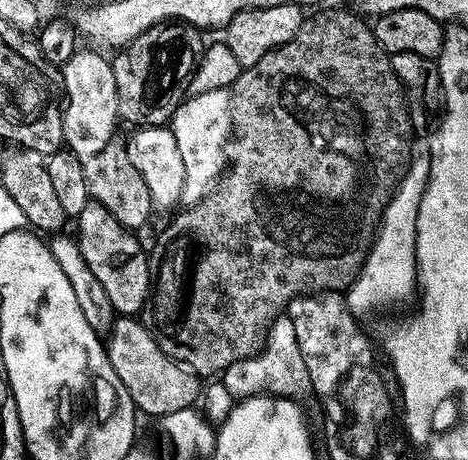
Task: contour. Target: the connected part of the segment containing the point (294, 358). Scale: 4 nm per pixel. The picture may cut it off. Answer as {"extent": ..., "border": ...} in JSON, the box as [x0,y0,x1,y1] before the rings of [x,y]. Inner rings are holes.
{"extent":[221,314,312,398],"border":[[[286,314],[276,316],[267,327],[266,339],[261,350],[243,360],[231,360],[221,374],[221,379],[234,398],[258,395],[259,384],[263,386],[263,394],[273,396],[286,397],[290,393],[310,393],[312,389],[309,373],[301,350],[298,349],[297,330],[294,329],[293,320]]]}

